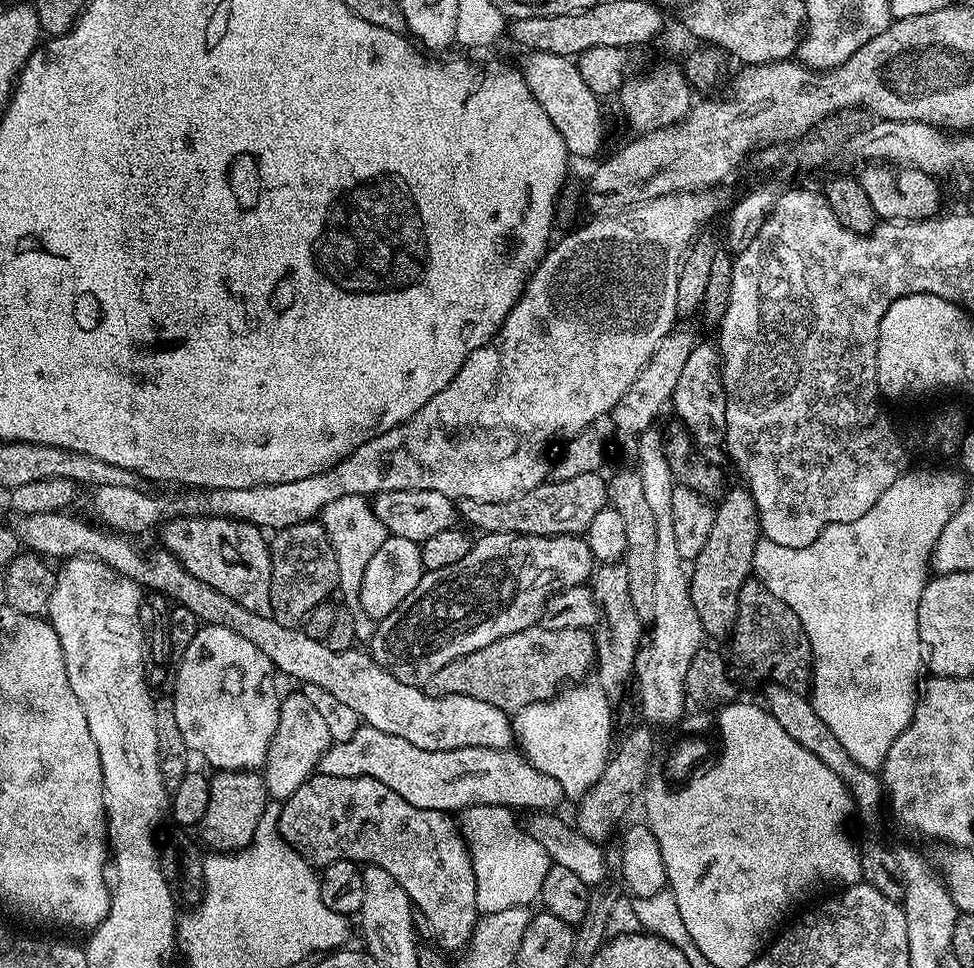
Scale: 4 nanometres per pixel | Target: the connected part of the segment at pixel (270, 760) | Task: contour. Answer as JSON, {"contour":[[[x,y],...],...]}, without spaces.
{"contour":[[[296,690],[288,697],[285,695],[280,702],[278,730],[274,730],[274,738],[268,747],[262,769],[269,797],[276,802],[289,800],[294,790],[298,790],[298,786],[305,784],[317,771],[322,754],[326,754],[332,744],[330,729],[318,710],[314,710],[314,706],[304,697],[303,691]]]}

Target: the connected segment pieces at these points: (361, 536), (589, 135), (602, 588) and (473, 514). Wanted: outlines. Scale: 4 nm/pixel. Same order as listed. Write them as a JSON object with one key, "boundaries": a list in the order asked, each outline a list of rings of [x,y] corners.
{"boundaries":[[[[342,496],[334,498],[325,505],[324,511],[318,517],[323,524],[330,542],[334,546],[334,554],[338,558],[338,582],[336,583],[339,595],[344,595],[343,607],[350,609],[354,614],[356,639],[368,642],[372,639],[374,621],[362,610],[360,605],[360,591],[362,590],[362,577],[366,574],[366,566],[374,554],[378,554],[378,546],[386,542],[389,536],[386,526],[376,517],[371,503],[363,496]]],[[[529,51],[525,56],[528,57],[524,60],[524,72],[522,68],[524,86],[530,90],[530,94],[534,94],[538,106],[546,110],[546,118],[550,118],[550,122],[554,122],[562,134],[569,157],[599,157],[600,147],[604,144],[604,112],[600,109],[602,100],[594,94],[594,90],[590,90],[590,86],[586,86],[575,59],[534,51]]],[[[604,562],[593,571],[590,587],[594,598],[600,607],[600,622],[594,629],[596,641],[595,671],[600,671],[599,691],[605,692],[608,699],[619,702],[628,688],[628,683],[633,683],[634,673],[638,668],[638,661],[642,656],[640,639],[645,639],[645,621],[638,618],[638,610],[634,610],[634,601],[630,598],[630,582],[626,579],[626,566],[622,562]]],[[[600,472],[578,474],[578,478],[549,479],[534,490],[506,502],[461,500],[458,512],[481,533],[526,534],[527,536],[579,536],[587,533],[598,510],[609,507],[608,486]]]]}

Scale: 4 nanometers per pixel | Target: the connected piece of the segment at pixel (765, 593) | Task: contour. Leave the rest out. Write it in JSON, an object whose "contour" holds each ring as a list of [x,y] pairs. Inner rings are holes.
{"contour":[[[749,578],[740,591],[731,640],[737,658],[750,671],[765,676],[765,681],[797,690],[809,687],[812,679],[812,647],[806,630],[800,619],[789,613],[786,602],[770,594],[767,586],[755,578]]]}

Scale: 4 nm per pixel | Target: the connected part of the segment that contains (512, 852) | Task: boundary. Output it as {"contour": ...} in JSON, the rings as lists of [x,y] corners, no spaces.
{"contour":[[[471,804],[463,809],[458,823],[464,834],[464,843],[472,855],[476,879],[476,906],[481,913],[510,910],[519,904],[528,906],[542,890],[546,870],[553,862],[542,846],[516,821],[517,813],[501,804]]]}

